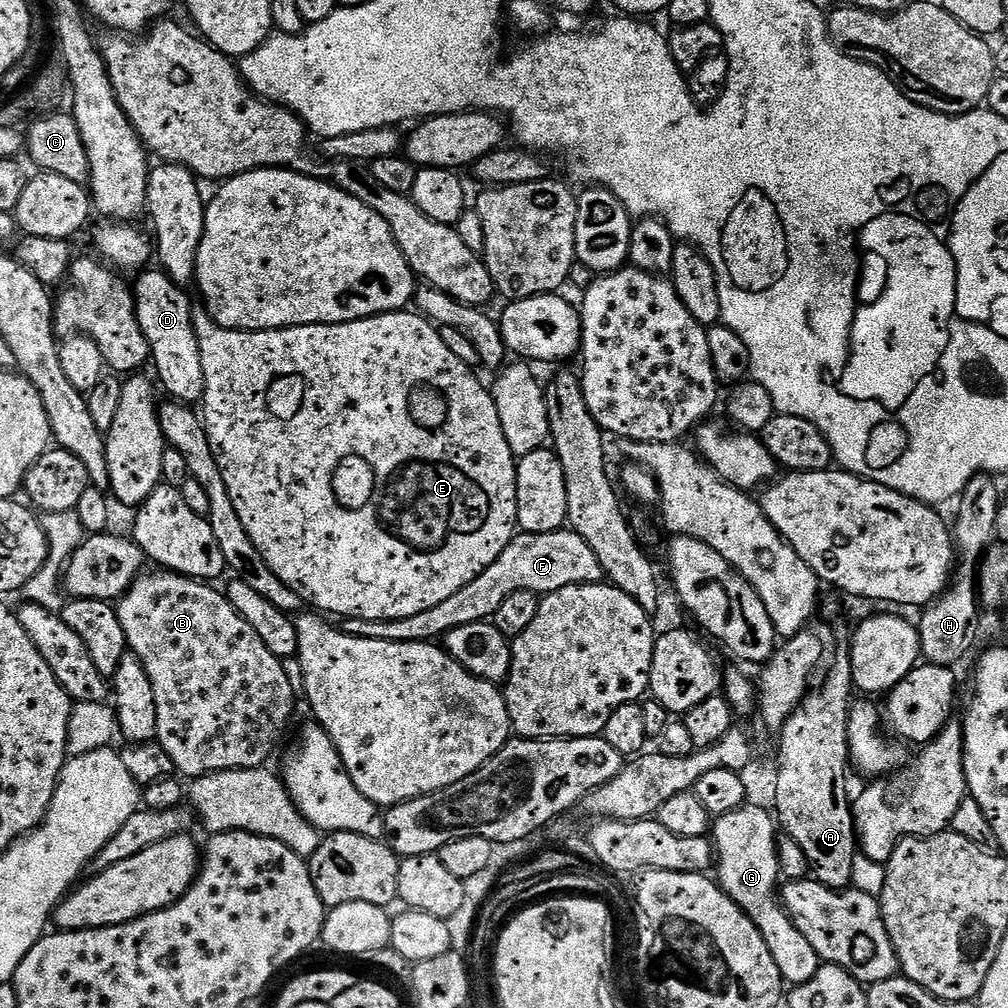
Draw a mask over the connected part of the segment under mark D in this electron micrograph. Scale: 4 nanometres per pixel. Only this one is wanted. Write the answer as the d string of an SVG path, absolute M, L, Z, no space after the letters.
M144 270L134 280L136 298L136 317L138 326L142 326L142 334L146 334L146 342L151 363L156 363L156 372L160 375L159 387L165 397L173 401L196 406L204 399L206 378L202 370L202 350L198 350L198 334L194 330L192 314L194 305L190 297L184 293L181 285L174 283L172 277L163 270L148 272Z

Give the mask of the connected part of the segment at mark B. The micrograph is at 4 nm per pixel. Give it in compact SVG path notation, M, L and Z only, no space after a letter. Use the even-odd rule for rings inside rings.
M167 570L145 571L136 577L131 586L126 589L115 605L118 614L118 622L122 622L122 630L126 634L128 652L136 656L142 666L146 666L146 674L150 677L150 687L154 689L154 706L158 706L158 730L155 743L170 754L170 762L174 762L176 772L181 777L199 778L208 776L212 772L237 772L243 768L262 768L269 763L272 751L280 744L280 739L288 732L288 723L292 720L292 711L296 708L298 694L290 686L290 678L286 678L284 660L279 656L270 654L266 650L266 642L258 638L258 633L234 610L234 606L228 601L227 595L220 592L211 583L202 580L193 580L191 576L180 576L177 572Z

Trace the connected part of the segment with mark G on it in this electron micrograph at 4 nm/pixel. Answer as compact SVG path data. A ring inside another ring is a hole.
M752 802L745 803L743 808L736 808L725 816L715 817L710 828L710 839L714 845L714 872L720 889L752 919L785 985L795 986L810 982L810 978L818 974L822 961L814 946L802 938L780 902L778 885L782 877L776 853L777 835L778 824L773 813Z

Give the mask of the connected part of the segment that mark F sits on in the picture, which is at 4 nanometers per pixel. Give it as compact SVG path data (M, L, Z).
M571 530L550 533L521 531L513 536L506 546L506 550L502 550L502 554L498 554L498 558L494 558L494 562L490 566L486 566L486 570L482 570L482 574L478 574L478 578L474 578L474 582L462 586L462 590L458 590L458 594L450 594L450 598L446 598L446 602L438 602L438 606L430 606L430 610L422 610L422 614L414 614L410 618L401 620L350 620L344 618L339 621L338 627L340 631L351 636L361 636L371 640L405 640L411 644L436 642L451 628L470 626L470 622L491 621L498 606L502 606L502 602L506 602L506 598L510 598L510 594L514 594L518 590L547 594L562 590L571 584L599 584L604 579L605 574L602 566L598 566L598 557L594 555L594 550L590 550L590 546L586 546L586 542L582 542L578 533Z

